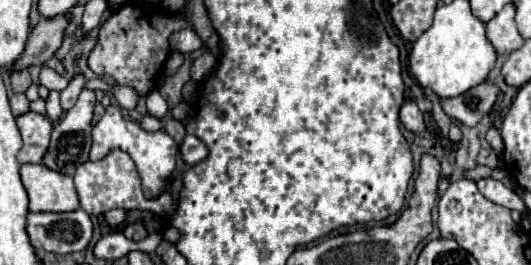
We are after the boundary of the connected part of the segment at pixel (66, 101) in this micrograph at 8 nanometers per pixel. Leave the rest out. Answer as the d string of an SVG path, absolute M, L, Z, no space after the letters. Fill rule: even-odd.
M76 76L76 78L72 78L72 80L70 80L68 88L66 88L66 90L62 90L60 100L62 100L62 108L64 108L64 112L66 112L66 110L70 110L70 108L76 104L76 100L78 100L78 96L80 96L82 88L84 88L84 82L86 82L86 80L84 80L82 76Z

